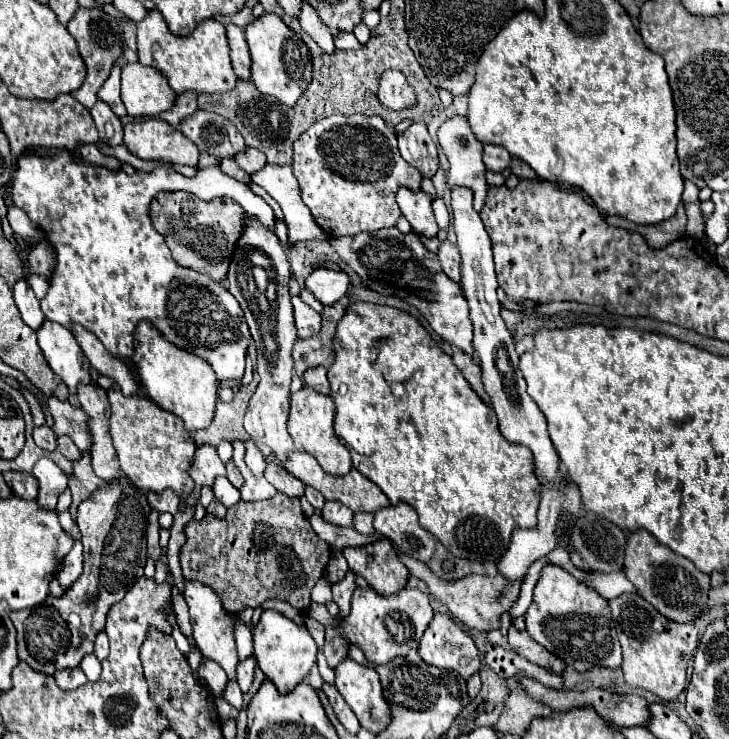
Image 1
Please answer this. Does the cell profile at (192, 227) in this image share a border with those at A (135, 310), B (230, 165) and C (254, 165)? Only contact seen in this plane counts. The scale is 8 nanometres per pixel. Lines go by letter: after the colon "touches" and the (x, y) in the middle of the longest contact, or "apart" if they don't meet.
A: touches (169, 247)
B: apart
C: apart

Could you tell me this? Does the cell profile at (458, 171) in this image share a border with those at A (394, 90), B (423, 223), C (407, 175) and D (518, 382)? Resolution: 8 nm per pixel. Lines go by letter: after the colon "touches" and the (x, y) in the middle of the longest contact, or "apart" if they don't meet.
A: apart
B: apart
C: apart
D: touches (472, 193)

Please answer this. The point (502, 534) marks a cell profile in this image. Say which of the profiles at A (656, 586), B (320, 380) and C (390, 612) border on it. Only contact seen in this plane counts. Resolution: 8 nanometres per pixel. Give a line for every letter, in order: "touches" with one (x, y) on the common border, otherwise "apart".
A: apart
B: touches (328, 380)
C: apart

